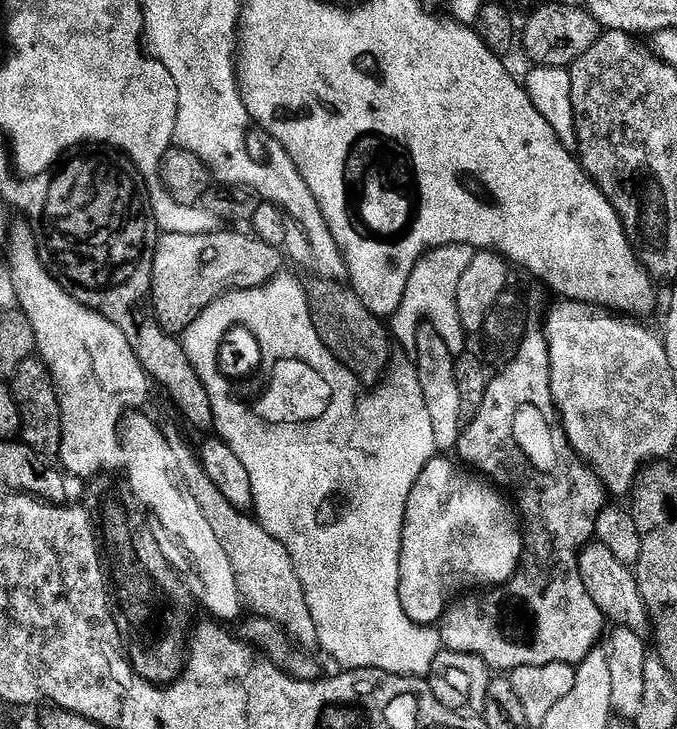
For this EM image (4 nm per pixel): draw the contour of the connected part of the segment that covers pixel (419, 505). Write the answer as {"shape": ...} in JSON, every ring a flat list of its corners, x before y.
{"shape":[[433,458,422,470,421,476,410,491,408,502,404,505,402,531,398,536,402,610,406,610,406,614,415,624,425,626,435,625,457,594,465,590,484,590,489,586,507,585,524,555,524,532,517,517,516,520,512,517,507,502,499,496,500,492,479,475,463,467,456,468,457,461,452,460]]}

